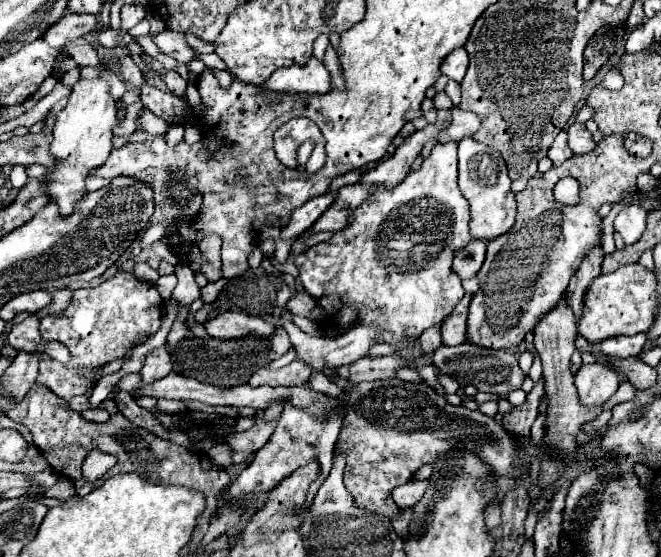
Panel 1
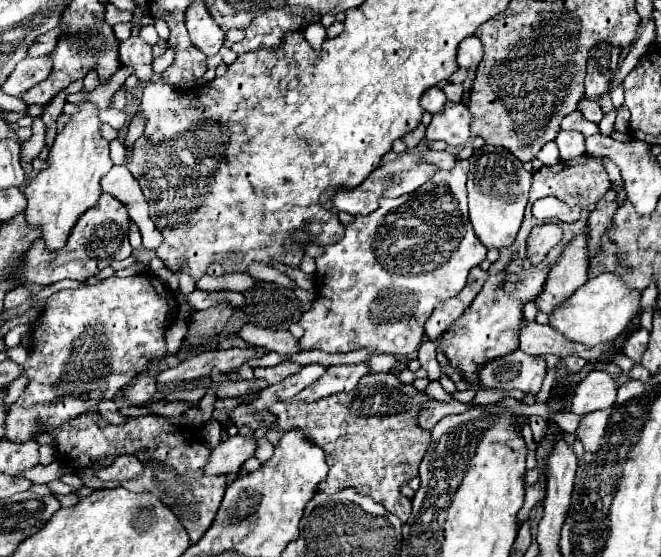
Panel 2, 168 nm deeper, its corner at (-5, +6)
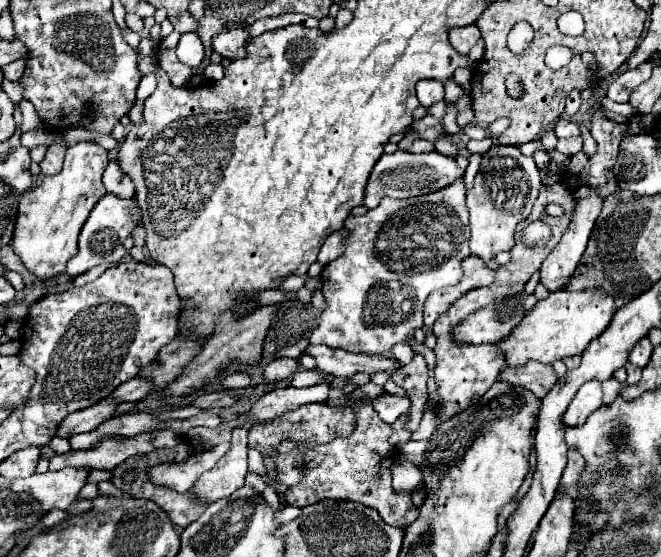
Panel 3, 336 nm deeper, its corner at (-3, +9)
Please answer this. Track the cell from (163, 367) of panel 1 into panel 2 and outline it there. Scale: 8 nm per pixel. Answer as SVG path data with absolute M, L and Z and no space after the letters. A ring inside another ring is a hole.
M148 374L146 378L134 378L128 388L126 388L126 400L132 406L144 406L154 394L156 394L156 376L158 374Z

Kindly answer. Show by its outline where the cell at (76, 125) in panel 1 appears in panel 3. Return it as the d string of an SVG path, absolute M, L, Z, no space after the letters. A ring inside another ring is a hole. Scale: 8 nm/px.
M96 143L70 145L64 159L64 169L54 177L44 177L38 189L30 189L20 197L18 219L12 251L38 281L56 279L64 273L70 257L78 253L78 233L86 223L94 205L106 195L102 173L108 165L108 151Z

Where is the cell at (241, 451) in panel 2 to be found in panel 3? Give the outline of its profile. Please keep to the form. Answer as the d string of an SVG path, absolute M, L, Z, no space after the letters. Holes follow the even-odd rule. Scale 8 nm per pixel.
M220 443L210 451L202 451L196 455L190 455L182 463L162 463L148 471L148 477L154 485L162 485L168 489L174 489L178 493L186 493L194 481L208 469L212 469L222 455L228 453L230 443Z

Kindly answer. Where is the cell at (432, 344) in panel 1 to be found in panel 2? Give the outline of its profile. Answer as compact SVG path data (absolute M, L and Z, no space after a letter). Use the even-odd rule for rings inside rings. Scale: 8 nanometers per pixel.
M424 340L422 346L418 348L418 360L420 360L422 368L428 372L430 380L438 380L442 374L442 368L436 360L436 350L438 350L438 346L432 340Z

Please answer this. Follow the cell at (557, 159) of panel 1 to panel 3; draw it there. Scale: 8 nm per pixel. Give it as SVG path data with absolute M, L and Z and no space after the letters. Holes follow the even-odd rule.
M558 119L556 125L554 125L554 135L556 135L558 139L578 137L578 135L580 135L580 129L578 129L578 125L574 125L570 119Z

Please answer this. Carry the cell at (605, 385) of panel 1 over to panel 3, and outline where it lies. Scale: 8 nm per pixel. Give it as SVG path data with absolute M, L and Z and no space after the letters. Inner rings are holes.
M598 381L584 383L572 403L568 405L566 413L562 415L564 427L580 427L598 407L602 405L602 389Z

